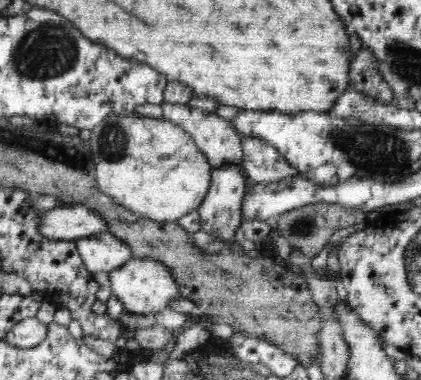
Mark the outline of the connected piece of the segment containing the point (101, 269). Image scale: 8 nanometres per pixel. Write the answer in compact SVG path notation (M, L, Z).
M114 233L98 234L90 238L76 240L76 247L86 267L94 274L107 274L122 268L136 254L128 241L116 237Z

